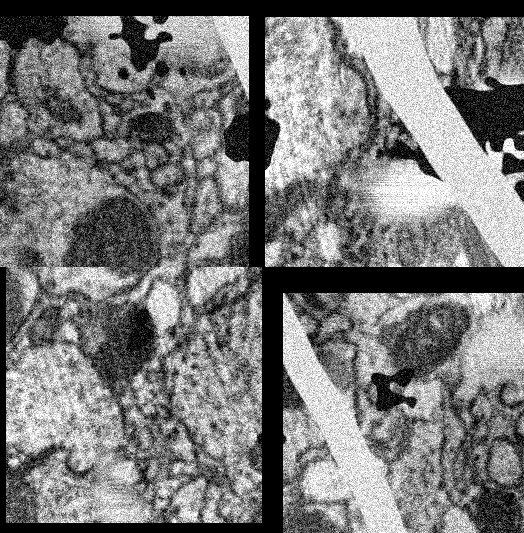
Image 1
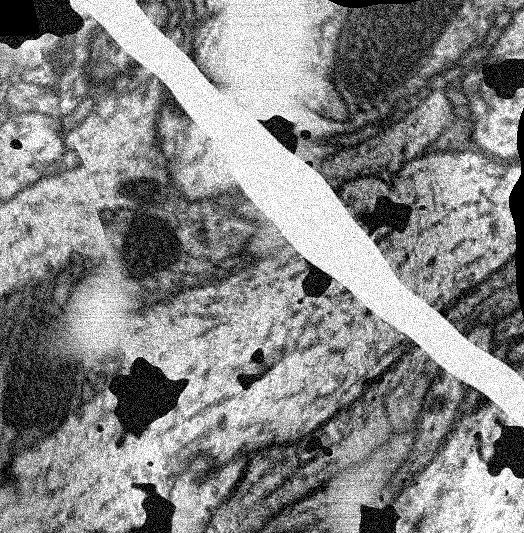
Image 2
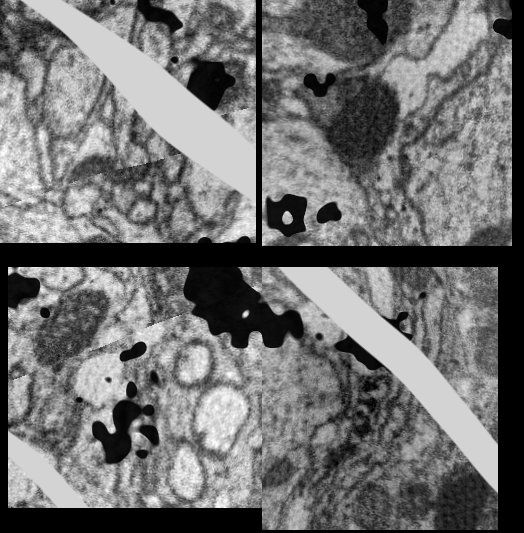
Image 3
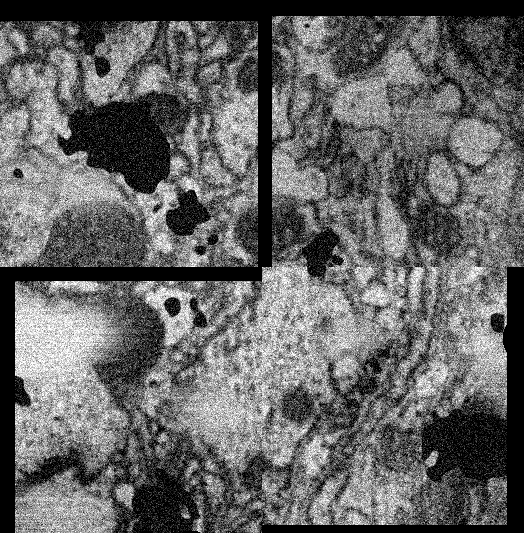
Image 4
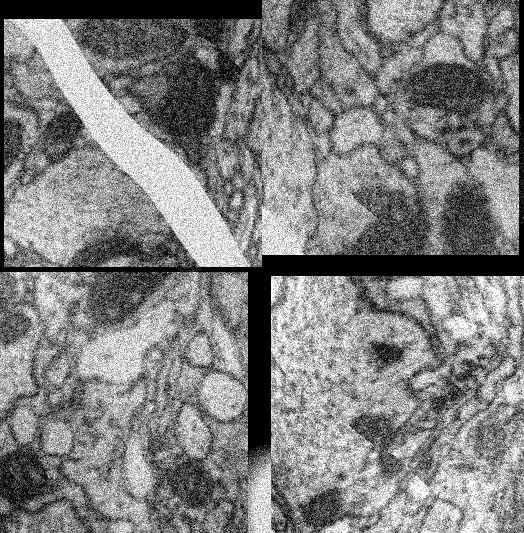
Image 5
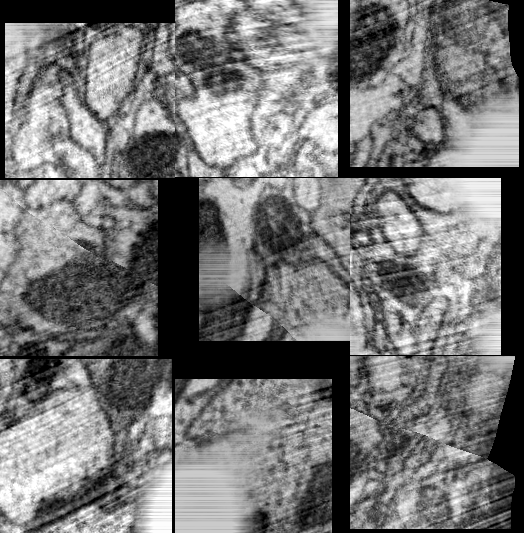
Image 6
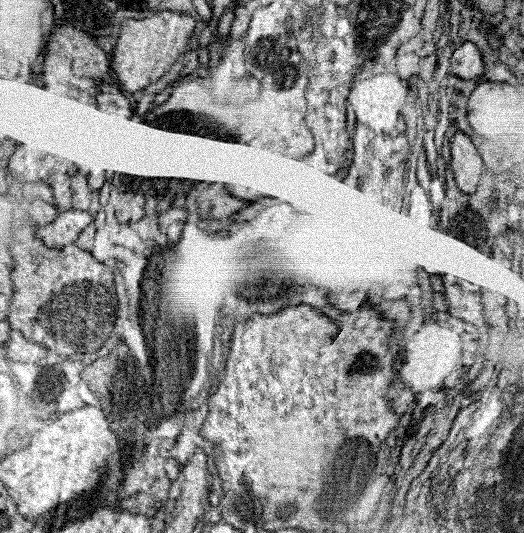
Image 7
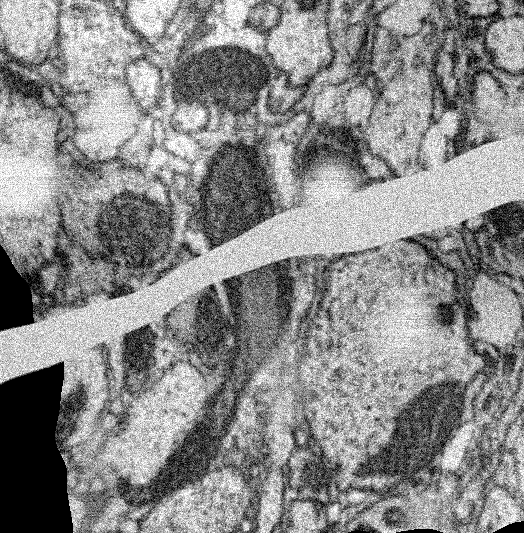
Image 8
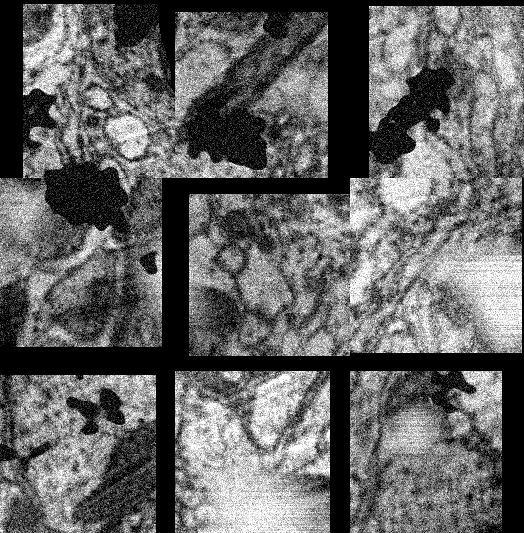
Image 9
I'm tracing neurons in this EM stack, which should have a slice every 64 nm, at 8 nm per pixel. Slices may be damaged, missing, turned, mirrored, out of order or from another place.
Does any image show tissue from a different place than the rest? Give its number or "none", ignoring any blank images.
2

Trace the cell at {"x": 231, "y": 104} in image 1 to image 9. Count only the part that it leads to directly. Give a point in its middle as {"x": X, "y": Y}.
{"x": 263, "y": 287}

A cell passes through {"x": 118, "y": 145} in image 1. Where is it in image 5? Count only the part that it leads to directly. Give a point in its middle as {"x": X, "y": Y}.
{"x": 357, "y": 126}

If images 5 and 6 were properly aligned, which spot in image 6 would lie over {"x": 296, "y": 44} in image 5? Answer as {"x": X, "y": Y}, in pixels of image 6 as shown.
{"x": 20, "y": 127}

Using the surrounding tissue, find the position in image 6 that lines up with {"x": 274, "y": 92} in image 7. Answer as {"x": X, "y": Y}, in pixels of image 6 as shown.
{"x": 213, "y": 91}

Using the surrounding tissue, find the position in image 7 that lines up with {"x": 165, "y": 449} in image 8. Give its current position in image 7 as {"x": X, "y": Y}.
{"x": 70, "y": 480}

